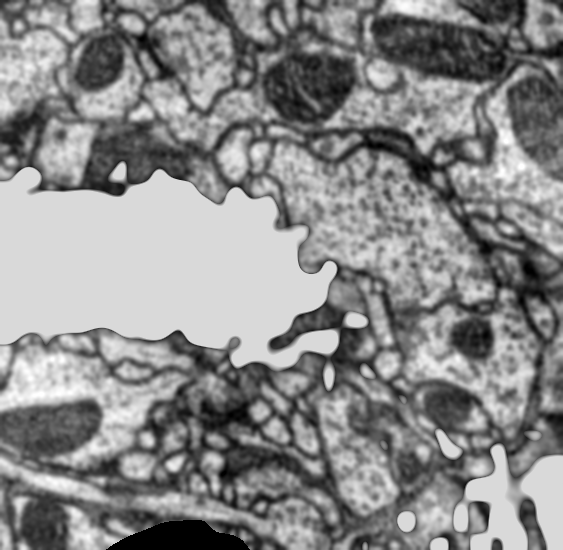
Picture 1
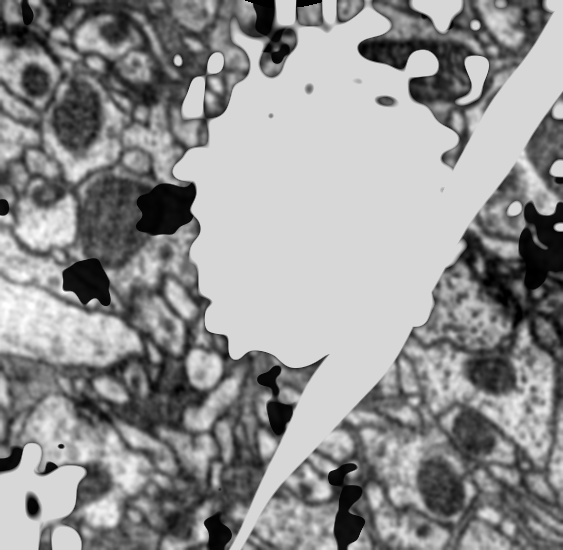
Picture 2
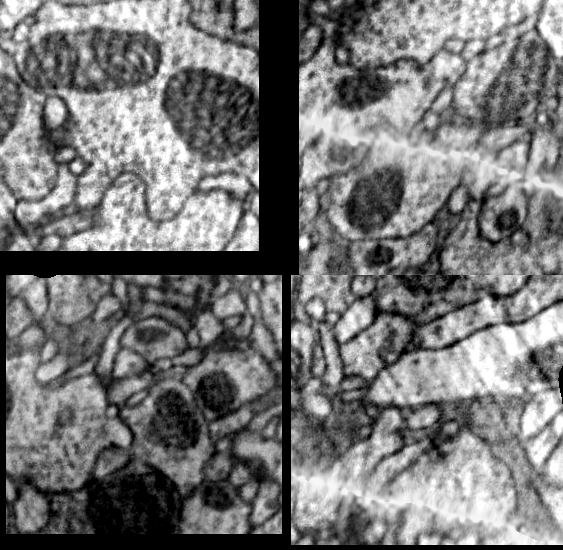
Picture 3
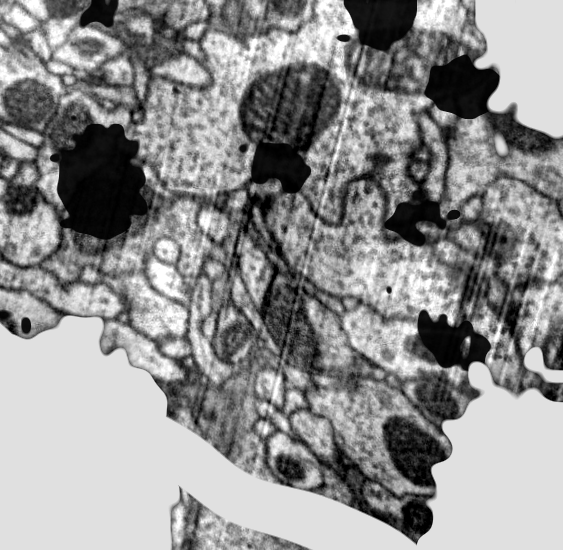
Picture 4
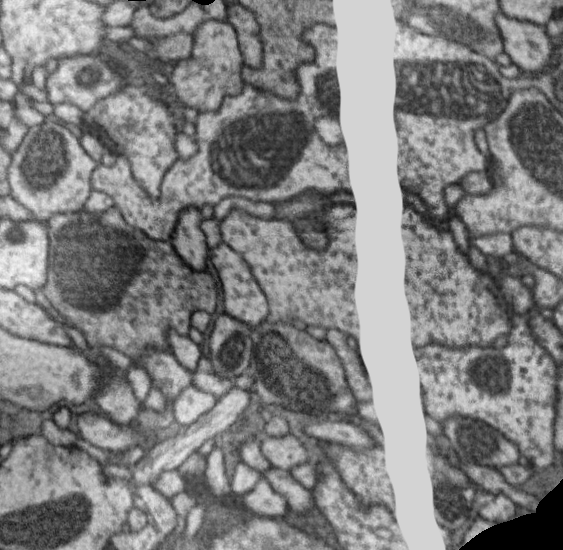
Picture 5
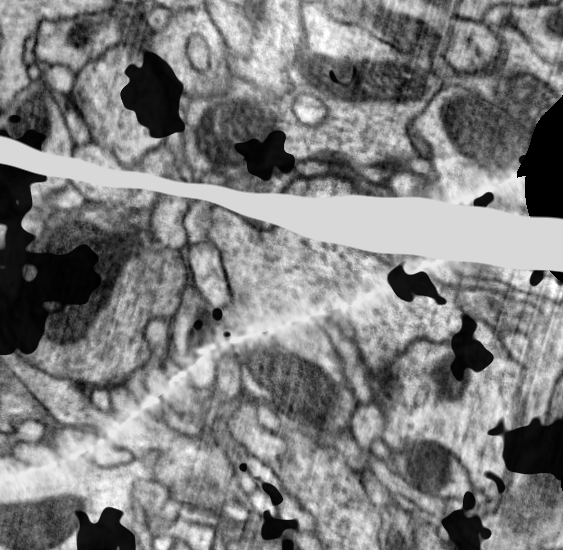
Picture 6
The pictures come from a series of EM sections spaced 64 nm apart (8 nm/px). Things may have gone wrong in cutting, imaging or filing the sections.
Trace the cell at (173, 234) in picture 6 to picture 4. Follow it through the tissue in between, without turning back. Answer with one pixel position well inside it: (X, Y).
(213, 219)

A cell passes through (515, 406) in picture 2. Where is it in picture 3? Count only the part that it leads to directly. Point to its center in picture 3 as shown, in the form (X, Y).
(326, 104)

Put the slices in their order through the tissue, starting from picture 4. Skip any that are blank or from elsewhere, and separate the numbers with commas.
4, 3, 2, 5, 1, 6

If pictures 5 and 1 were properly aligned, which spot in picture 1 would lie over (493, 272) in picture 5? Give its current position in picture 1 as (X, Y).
(477, 237)

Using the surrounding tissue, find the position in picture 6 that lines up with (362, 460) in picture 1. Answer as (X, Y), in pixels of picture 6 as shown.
(348, 532)

